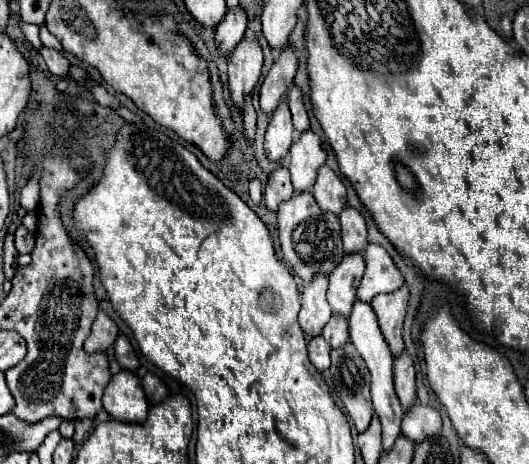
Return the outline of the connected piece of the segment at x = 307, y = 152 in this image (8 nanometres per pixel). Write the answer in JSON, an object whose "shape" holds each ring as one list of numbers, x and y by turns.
{"shape":[[308,129,308,133,300,133,292,147,290,147,290,175,292,175,292,185,296,187,296,191,304,191,304,189,312,189,314,181,316,181,316,171,320,165,326,163,326,151,320,145,320,137]]}

